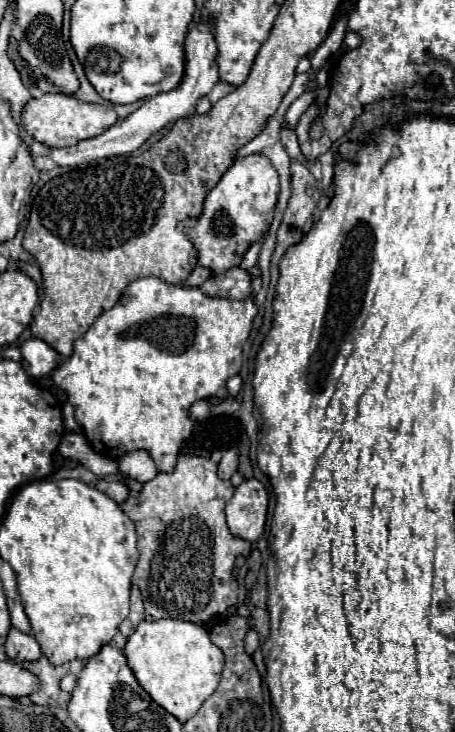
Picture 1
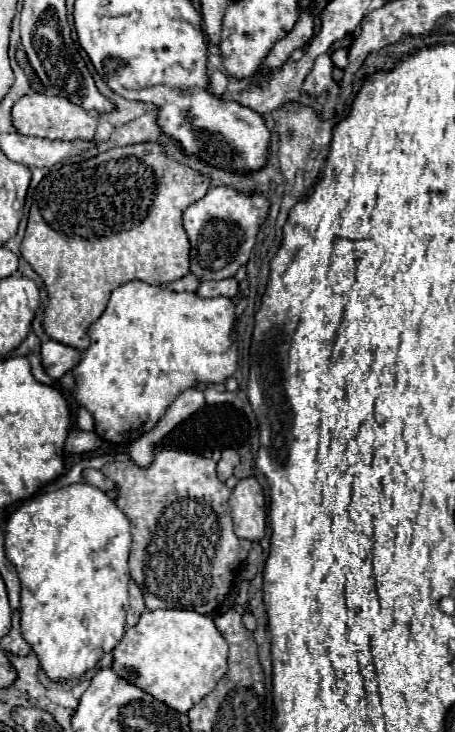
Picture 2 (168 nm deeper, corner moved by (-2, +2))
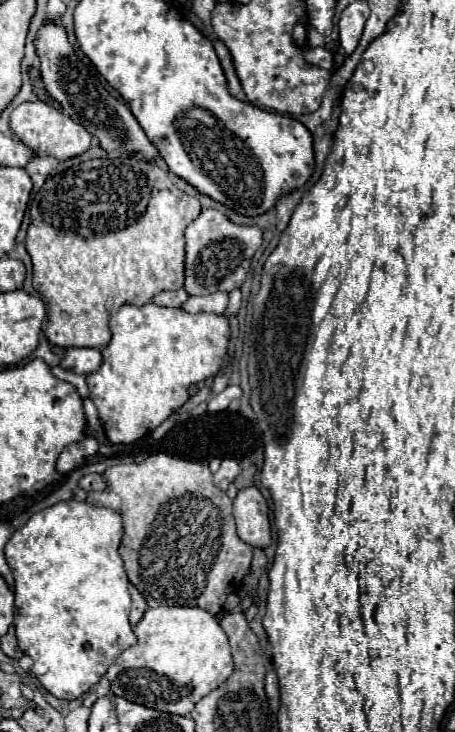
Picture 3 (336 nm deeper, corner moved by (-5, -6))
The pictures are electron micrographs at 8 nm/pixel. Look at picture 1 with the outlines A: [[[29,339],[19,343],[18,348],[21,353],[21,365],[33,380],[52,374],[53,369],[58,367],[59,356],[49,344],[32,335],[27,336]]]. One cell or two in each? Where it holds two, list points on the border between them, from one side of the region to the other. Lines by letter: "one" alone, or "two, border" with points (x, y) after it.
A: one

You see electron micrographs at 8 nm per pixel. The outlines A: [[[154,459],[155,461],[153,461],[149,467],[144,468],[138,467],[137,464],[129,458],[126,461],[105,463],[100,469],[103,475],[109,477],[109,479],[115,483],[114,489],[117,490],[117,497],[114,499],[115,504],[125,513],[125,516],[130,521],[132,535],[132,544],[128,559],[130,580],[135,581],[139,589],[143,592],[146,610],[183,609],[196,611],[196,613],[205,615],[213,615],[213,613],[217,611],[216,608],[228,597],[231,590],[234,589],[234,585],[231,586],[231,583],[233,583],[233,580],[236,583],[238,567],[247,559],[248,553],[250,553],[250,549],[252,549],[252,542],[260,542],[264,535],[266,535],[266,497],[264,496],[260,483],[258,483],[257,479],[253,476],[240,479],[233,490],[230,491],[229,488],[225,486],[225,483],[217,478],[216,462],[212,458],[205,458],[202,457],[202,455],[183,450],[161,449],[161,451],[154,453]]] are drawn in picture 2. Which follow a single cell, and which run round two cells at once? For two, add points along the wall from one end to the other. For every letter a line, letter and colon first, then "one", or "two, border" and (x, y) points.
A: two, border (231, 491), (229, 493), (228, 505), (233, 531), (241, 538), (252, 541)

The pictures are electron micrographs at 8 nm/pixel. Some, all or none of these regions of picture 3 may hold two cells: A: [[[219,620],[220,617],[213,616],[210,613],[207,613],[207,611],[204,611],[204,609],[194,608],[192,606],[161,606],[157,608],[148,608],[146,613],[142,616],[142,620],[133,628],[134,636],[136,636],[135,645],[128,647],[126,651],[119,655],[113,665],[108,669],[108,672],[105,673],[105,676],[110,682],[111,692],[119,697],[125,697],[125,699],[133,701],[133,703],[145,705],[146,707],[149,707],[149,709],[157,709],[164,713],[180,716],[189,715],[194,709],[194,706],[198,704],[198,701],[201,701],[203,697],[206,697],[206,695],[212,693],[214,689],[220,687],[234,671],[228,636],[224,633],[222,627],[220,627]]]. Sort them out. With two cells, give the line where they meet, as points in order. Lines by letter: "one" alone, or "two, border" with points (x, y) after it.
A: one

